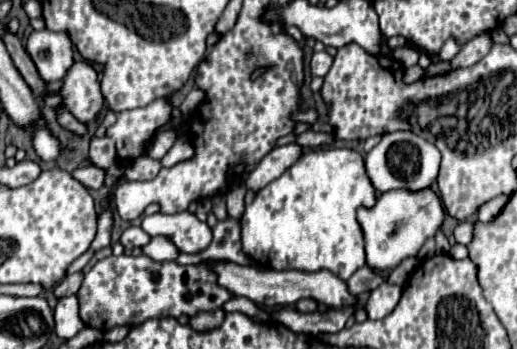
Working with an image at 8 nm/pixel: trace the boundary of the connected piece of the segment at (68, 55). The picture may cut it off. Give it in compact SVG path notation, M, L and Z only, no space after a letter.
M35 30L25 50L39 72L69 72L73 66L73 44L65 32Z

